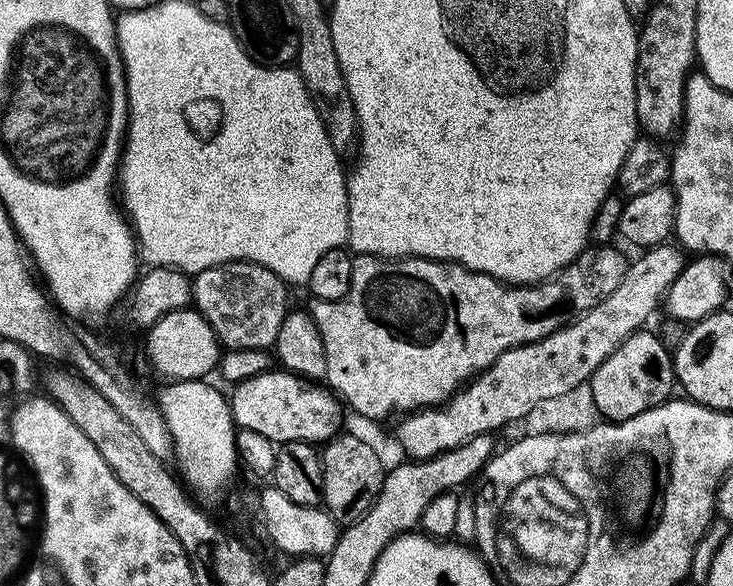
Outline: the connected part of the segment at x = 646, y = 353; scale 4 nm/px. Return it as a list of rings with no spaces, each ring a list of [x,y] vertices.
[[[640,329],[626,338],[626,341],[598,366],[589,380],[599,415],[611,423],[620,423],[648,409],[656,408],[671,399],[675,393],[673,355],[649,330]]]

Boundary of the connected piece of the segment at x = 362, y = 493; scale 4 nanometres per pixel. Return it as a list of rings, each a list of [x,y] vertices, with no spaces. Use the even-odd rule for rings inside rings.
[[[356,436],[329,439],[322,448],[322,467],[322,504],[336,518],[341,518],[347,512],[363,513],[379,494],[386,475],[386,465],[380,461],[379,454],[366,441],[359,440]]]

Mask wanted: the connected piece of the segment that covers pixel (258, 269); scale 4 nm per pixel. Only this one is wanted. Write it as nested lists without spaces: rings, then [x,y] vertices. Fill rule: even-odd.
[[[232,261],[195,273],[192,283],[192,302],[205,317],[223,349],[271,349],[278,330],[288,313],[288,286],[272,270],[258,263]]]

